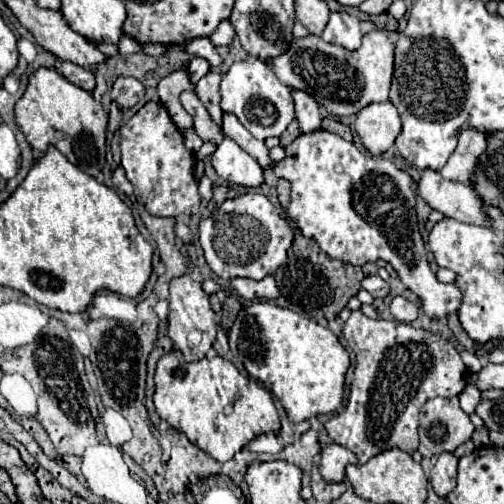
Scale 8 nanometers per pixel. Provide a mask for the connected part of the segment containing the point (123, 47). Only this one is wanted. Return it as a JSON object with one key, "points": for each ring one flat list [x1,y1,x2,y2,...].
{"points":[[123,35,123,39,119,39,117,47,119,47,119,53,137,53,137,51,141,51,141,45,135,39,127,37,127,35]]}

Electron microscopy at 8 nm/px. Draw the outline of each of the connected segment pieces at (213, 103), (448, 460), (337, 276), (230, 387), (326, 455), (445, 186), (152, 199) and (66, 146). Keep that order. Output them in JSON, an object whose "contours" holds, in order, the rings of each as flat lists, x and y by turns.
{"contours":[[[211,71,195,85,195,93,199,95,203,105,207,107,207,111,217,127,221,127,221,119,223,119,223,111,219,107,219,99,221,99,219,81,221,81,221,75]],[[441,453,431,469,431,487,439,497,447,497,457,485,457,457,453,453]],[[287,219,287,221,295,231,293,253,289,253,287,263,281,265,275,273,277,287,279,287,281,295,287,299,289,309,293,309,295,313,307,315,311,319,325,317,327,321,333,321,339,315,339,311,347,305,347,301,357,295,365,275,363,275,361,267,331,259,327,253,321,251,321,247,315,243,315,239,307,239,299,231,299,227,295,227,293,219]],[[171,351,157,363,155,409,173,429,187,435,191,443,219,463,229,461,263,433,279,433,281,421,265,387,243,377,231,361,221,357,185,363,181,351]],[[337,443,323,447,319,473,323,475,323,479,327,483,341,483,345,479,347,465,357,465,357,457,349,449,345,449]],[[425,169,417,191,431,205,431,209,443,213,445,217,461,223,491,227,491,217,487,215,483,201,475,189,465,183,451,183,449,179,443,179,439,171]],[[145,103,121,129,121,167,143,199,147,211,157,217,195,215,201,203,193,177,195,155,185,149,183,135,161,103]],[[41,67,31,79,25,95,15,105,15,117,19,129,35,151,45,153,49,145,55,145,71,163,75,163,87,175,97,177,105,165,105,135,107,113,91,97,91,93,69,83,57,73,57,69]]]}

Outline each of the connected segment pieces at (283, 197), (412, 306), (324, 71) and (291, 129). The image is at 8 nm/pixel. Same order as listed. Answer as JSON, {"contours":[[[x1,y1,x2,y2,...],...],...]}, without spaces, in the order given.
{"contours":[[[279,179,279,185,277,185,277,195,279,195,279,203,281,203,281,209,283,213,287,211,287,203,289,203,289,183,285,179]],[[395,297,389,305,391,309,391,315,403,323,413,323,419,315,419,305,417,303,411,303,407,301,405,297]],[[375,29,363,37,363,45,349,53,345,47,315,39,293,39,289,51,271,61,271,69,277,77,293,89,301,89,313,95,331,115,355,115,369,103,389,99,389,87,393,79,393,53,395,45,387,31]],[[293,121,293,123,285,129,285,133,279,137,279,139,281,139,281,145,283,145,283,147,287,147,287,145,289,145,293,139,297,139,299,135,301,135,299,125,297,125,297,121]]]}

